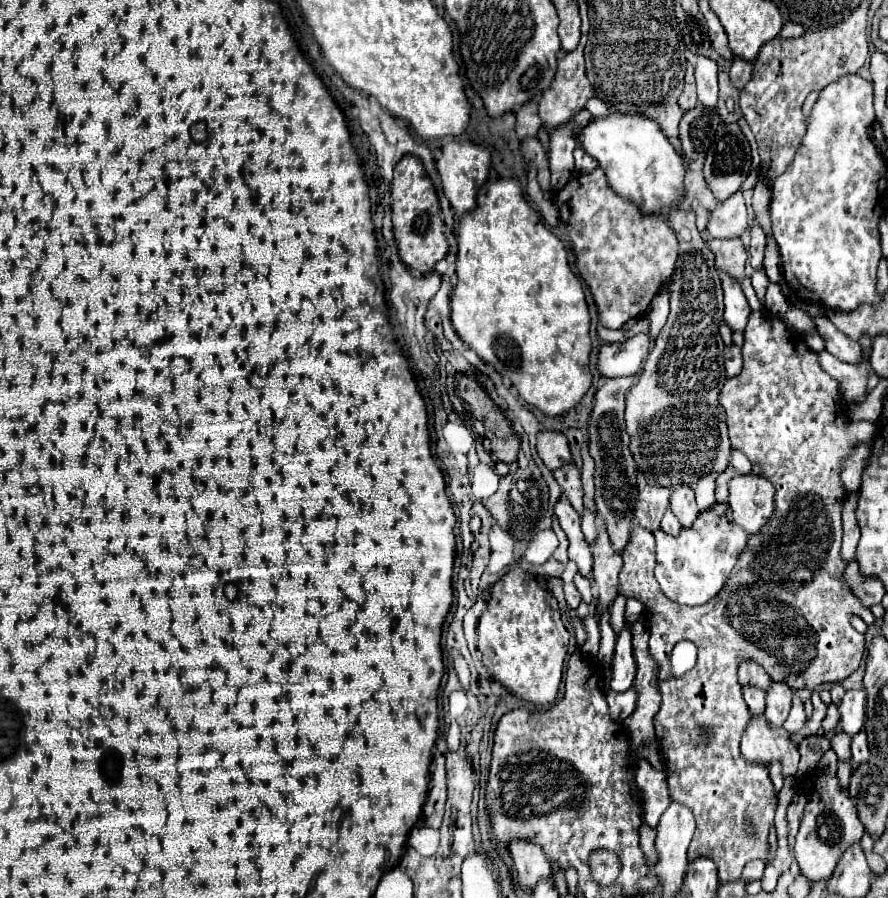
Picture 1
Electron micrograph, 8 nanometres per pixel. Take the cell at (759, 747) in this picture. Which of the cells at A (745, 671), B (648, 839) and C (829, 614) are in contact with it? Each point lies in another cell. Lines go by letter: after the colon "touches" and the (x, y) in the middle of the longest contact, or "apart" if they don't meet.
A: apart
B: apart
C: touches (740, 749)

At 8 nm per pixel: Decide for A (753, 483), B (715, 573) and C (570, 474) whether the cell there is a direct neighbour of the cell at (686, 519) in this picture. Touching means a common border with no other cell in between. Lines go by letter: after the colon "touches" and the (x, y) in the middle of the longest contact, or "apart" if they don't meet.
A: apart
B: touches (692, 523)
C: apart

